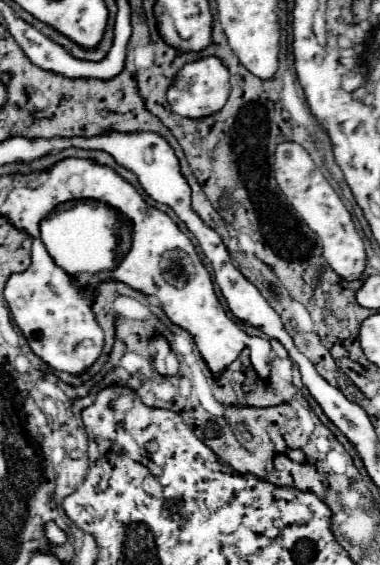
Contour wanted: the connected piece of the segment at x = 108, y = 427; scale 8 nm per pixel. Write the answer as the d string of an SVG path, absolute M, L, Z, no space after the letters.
M105 387L99 391L95 403L83 411L83 423L87 427L87 433L93 443L99 439L113 441L115 439L115 419L113 409L109 407L111 399L119 393L127 393L125 387Z

